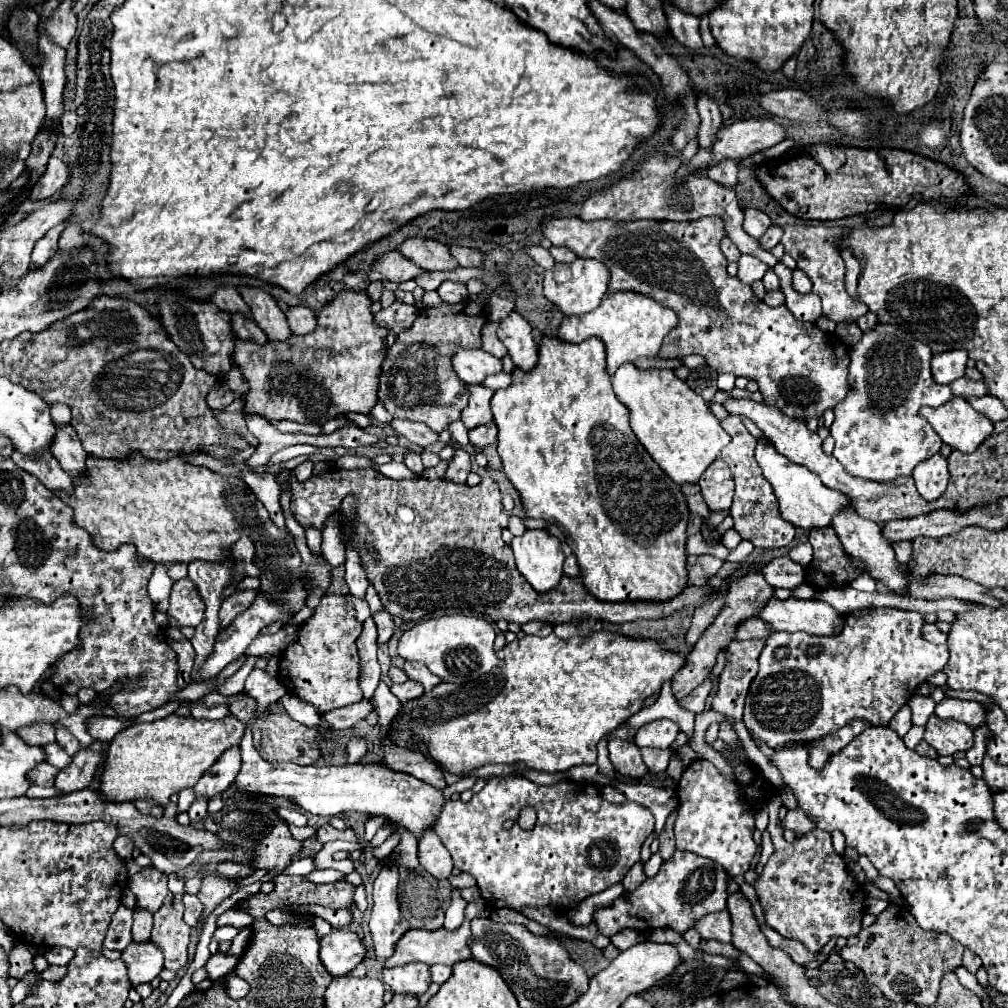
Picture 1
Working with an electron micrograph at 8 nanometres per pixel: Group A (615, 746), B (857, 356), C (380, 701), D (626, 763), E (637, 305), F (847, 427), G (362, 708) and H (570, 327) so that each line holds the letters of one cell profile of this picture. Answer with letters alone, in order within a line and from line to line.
A D
B F
C
E H
G

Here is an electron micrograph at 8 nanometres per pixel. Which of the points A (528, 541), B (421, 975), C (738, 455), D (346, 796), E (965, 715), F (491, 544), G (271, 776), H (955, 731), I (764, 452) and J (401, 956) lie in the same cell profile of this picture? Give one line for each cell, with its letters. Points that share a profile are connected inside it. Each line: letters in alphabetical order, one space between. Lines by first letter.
A
B
C
D G
E
F
H
I
J

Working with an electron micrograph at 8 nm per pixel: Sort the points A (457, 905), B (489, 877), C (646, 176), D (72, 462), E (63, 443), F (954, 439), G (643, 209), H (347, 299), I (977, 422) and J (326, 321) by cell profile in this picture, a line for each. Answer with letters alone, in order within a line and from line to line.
A
B
C G
D E
F I
H J

